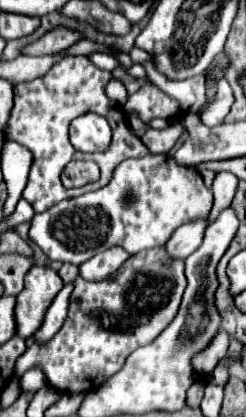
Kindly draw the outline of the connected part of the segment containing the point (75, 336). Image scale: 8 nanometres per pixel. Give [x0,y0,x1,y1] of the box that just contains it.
[16,248,186,392]

